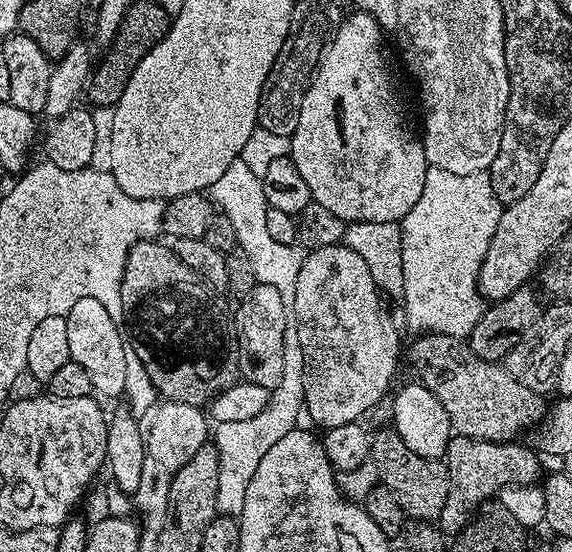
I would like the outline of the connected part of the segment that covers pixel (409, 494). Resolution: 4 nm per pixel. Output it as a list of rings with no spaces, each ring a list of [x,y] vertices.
[[[390,425],[373,432],[370,454],[373,463],[378,467],[381,486],[392,489],[392,493],[396,493],[396,501],[400,501],[400,509],[404,509],[404,513],[411,520],[438,521],[440,519],[449,489],[449,473],[445,462],[425,459],[412,453],[408,445],[400,441],[398,432]]]

